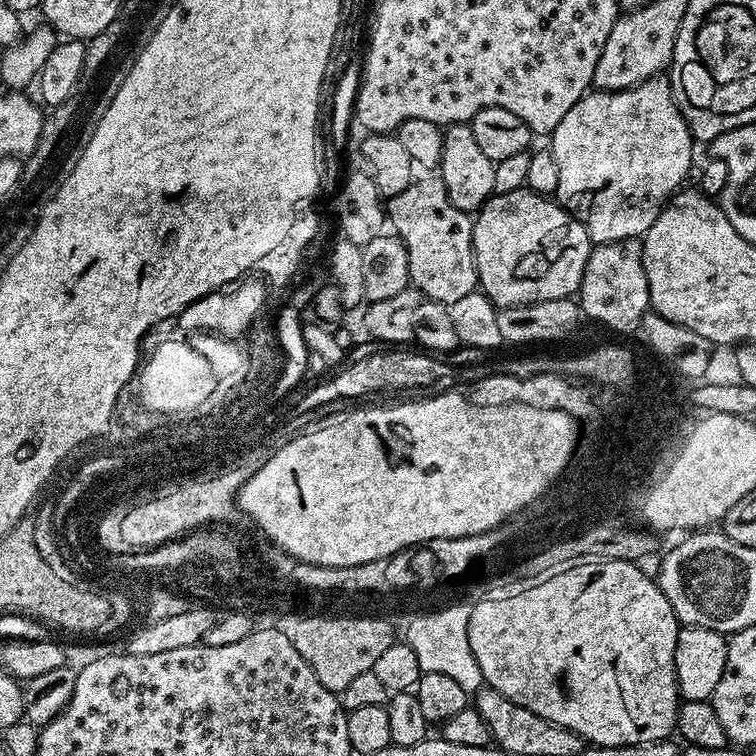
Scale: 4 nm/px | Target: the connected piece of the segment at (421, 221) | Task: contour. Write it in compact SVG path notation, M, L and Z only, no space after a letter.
M436 174L413 179L402 194L391 197L386 212L395 235L410 254L411 283L427 294L429 301L459 304L466 294L477 291L480 274L472 245L473 217L448 198L443 180Z

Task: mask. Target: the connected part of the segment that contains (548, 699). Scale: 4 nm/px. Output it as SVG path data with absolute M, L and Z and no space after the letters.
M585 560L572 565L571 568L553 572L544 580L529 583L512 596L475 601L469 614L469 642L470 650L473 651L481 670L483 683L498 690L498 694L510 698L510 702L538 714L543 720L578 734L581 740L592 746L621 748L631 744L649 744L655 740L669 739L676 732L676 715L682 703L674 670L674 646L682 625L676 619L670 602L666 602L666 594L662 594L660 585L640 567L639 563L630 560Z

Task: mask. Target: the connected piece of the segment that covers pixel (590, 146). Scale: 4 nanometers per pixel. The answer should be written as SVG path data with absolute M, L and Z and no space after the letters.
M653 78L633 88L618 90L617 92L589 91L578 103L570 106L566 118L562 118L562 122L558 122L558 126L551 132L550 140L552 140L550 141L550 147L554 154L554 162L558 162L558 190L556 196L559 203L563 204L577 220L584 223L584 228L588 232L588 237L592 239L593 245L613 244L619 240L635 240L643 237L644 233L650 230L650 226L655 222L656 217L659 216L661 207L677 195L678 189L685 183L687 171L694 163L692 131L689 130L688 123L682 118L682 114L674 102L671 83L664 78Z

